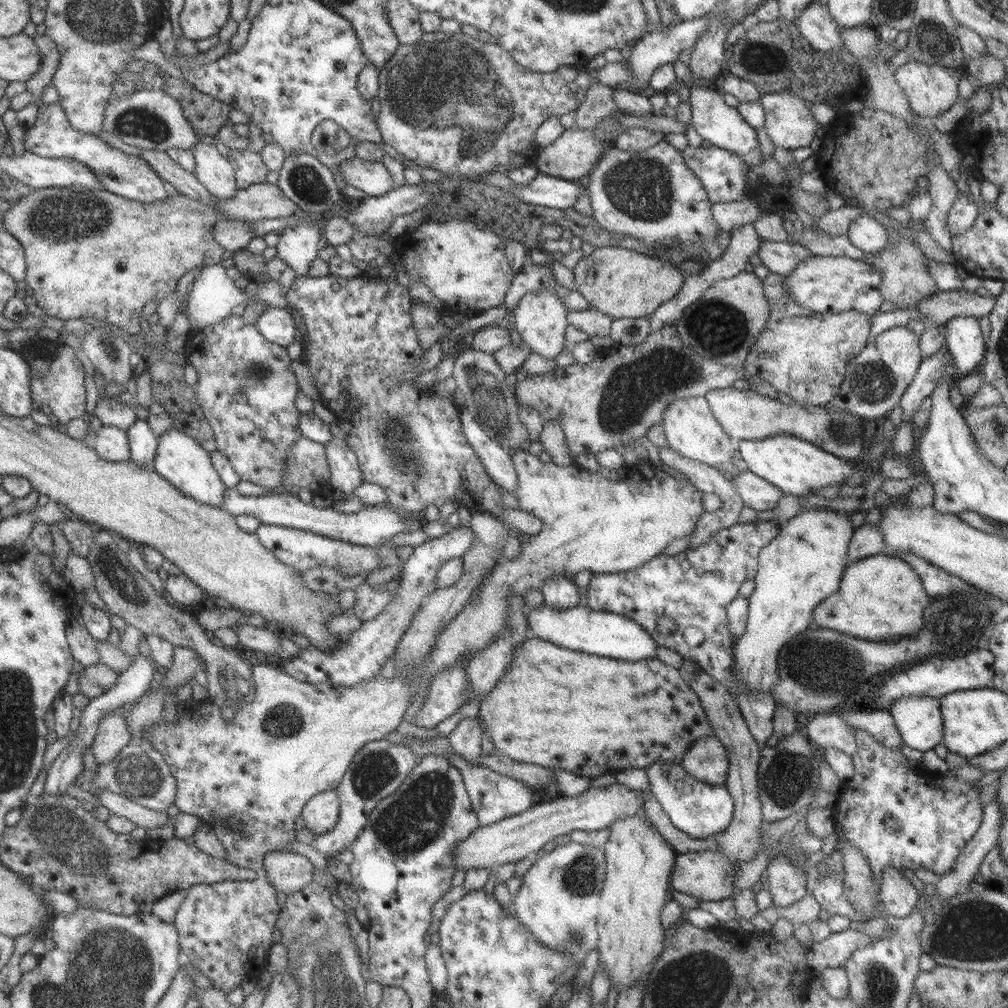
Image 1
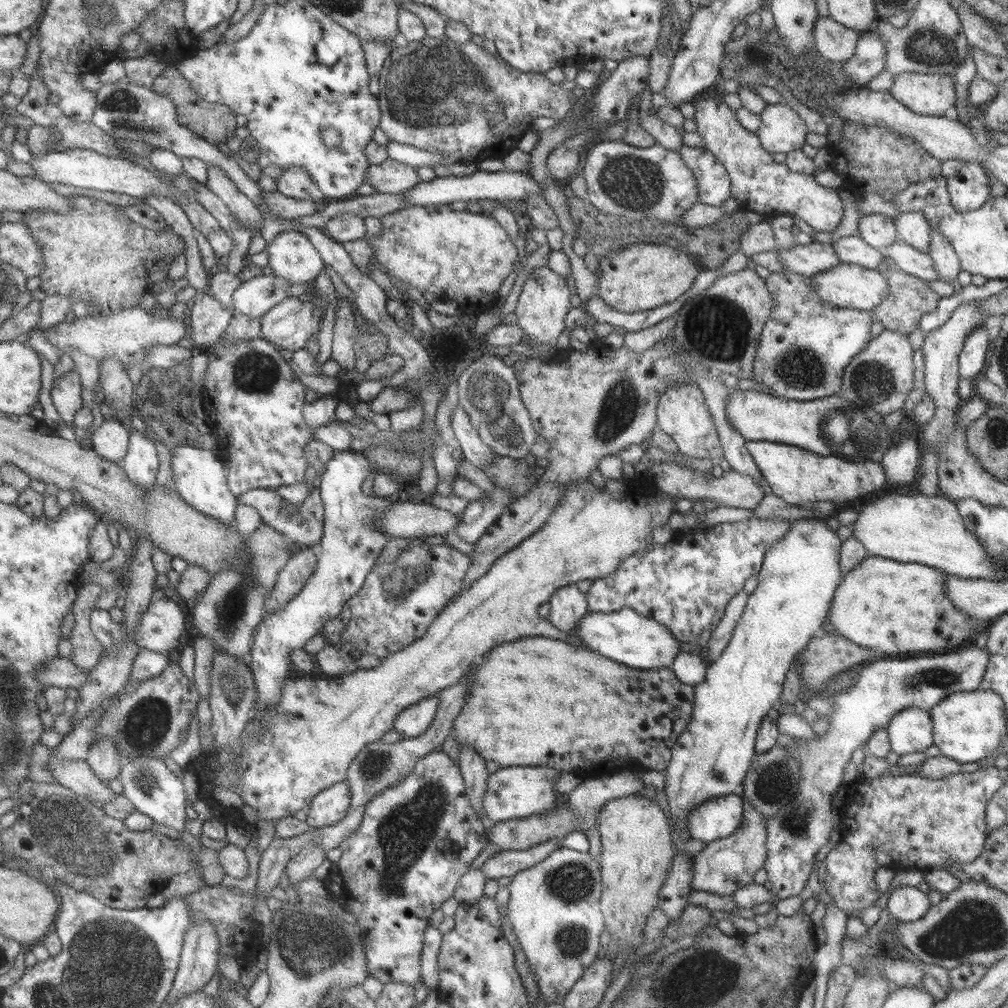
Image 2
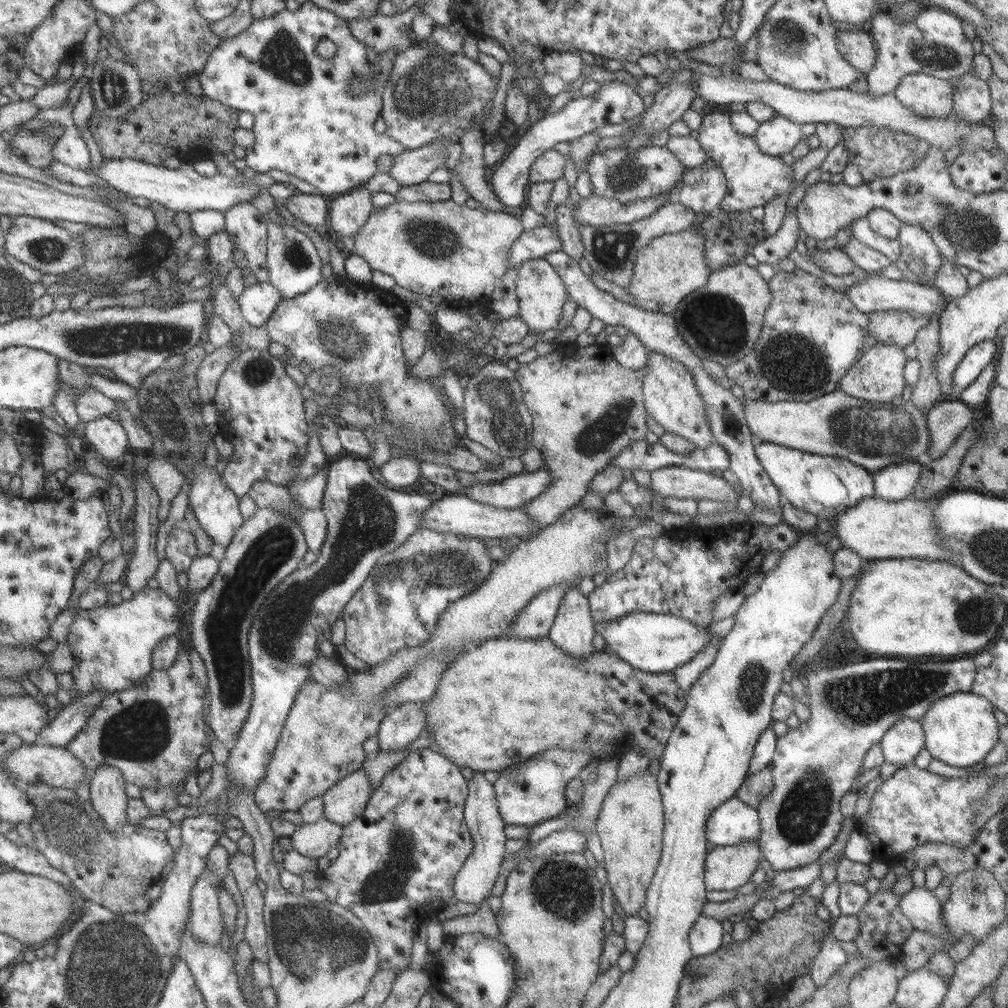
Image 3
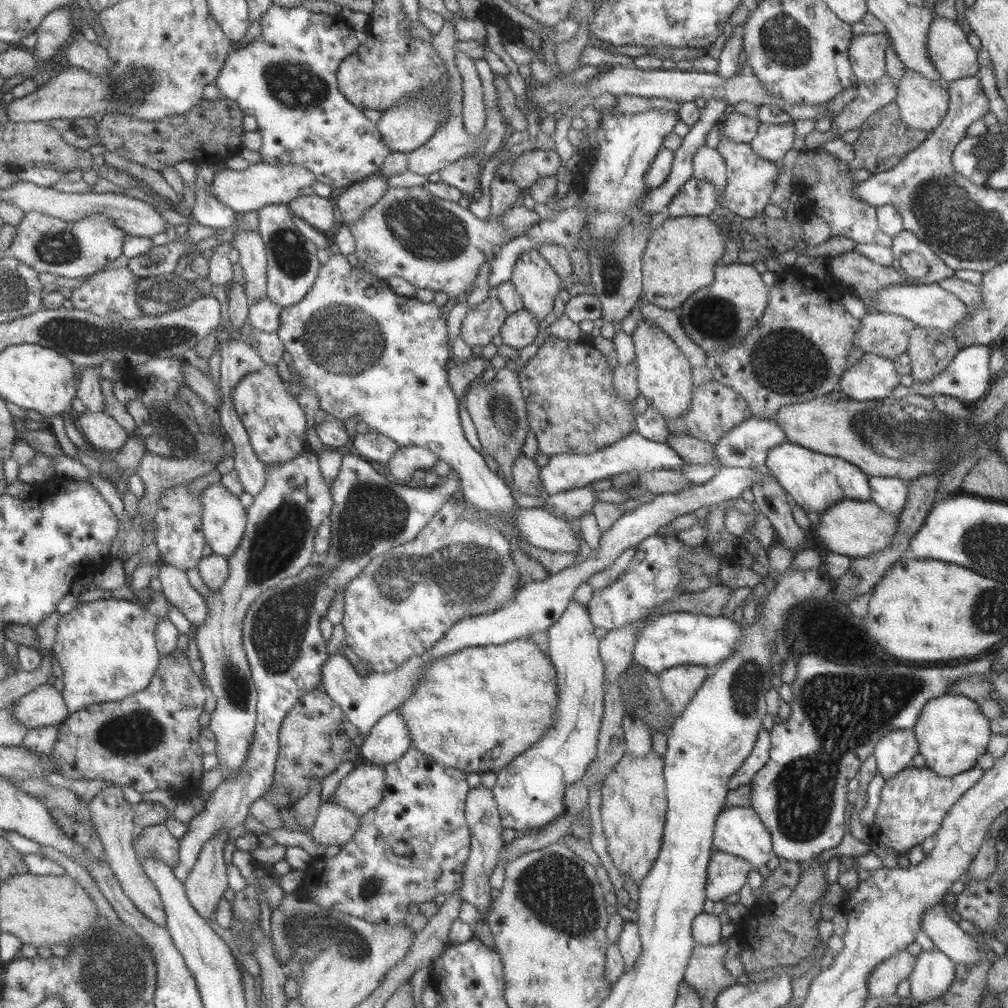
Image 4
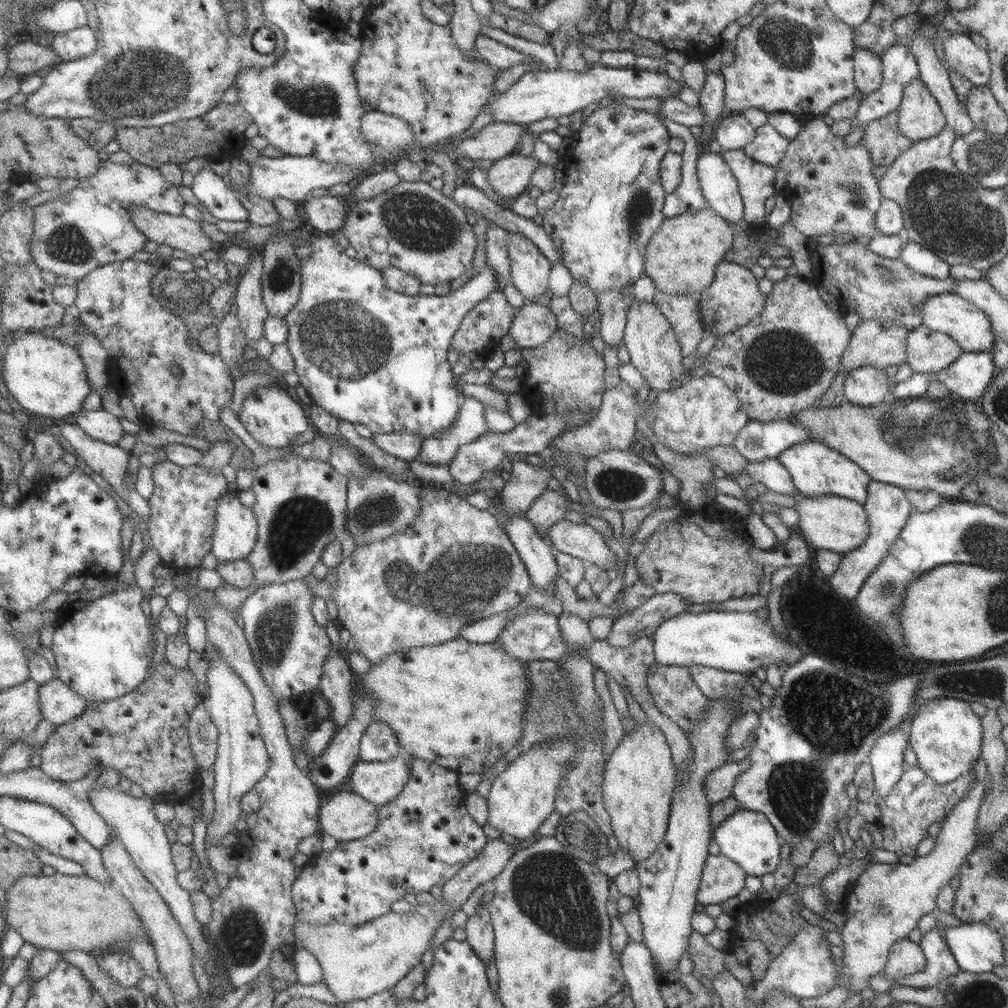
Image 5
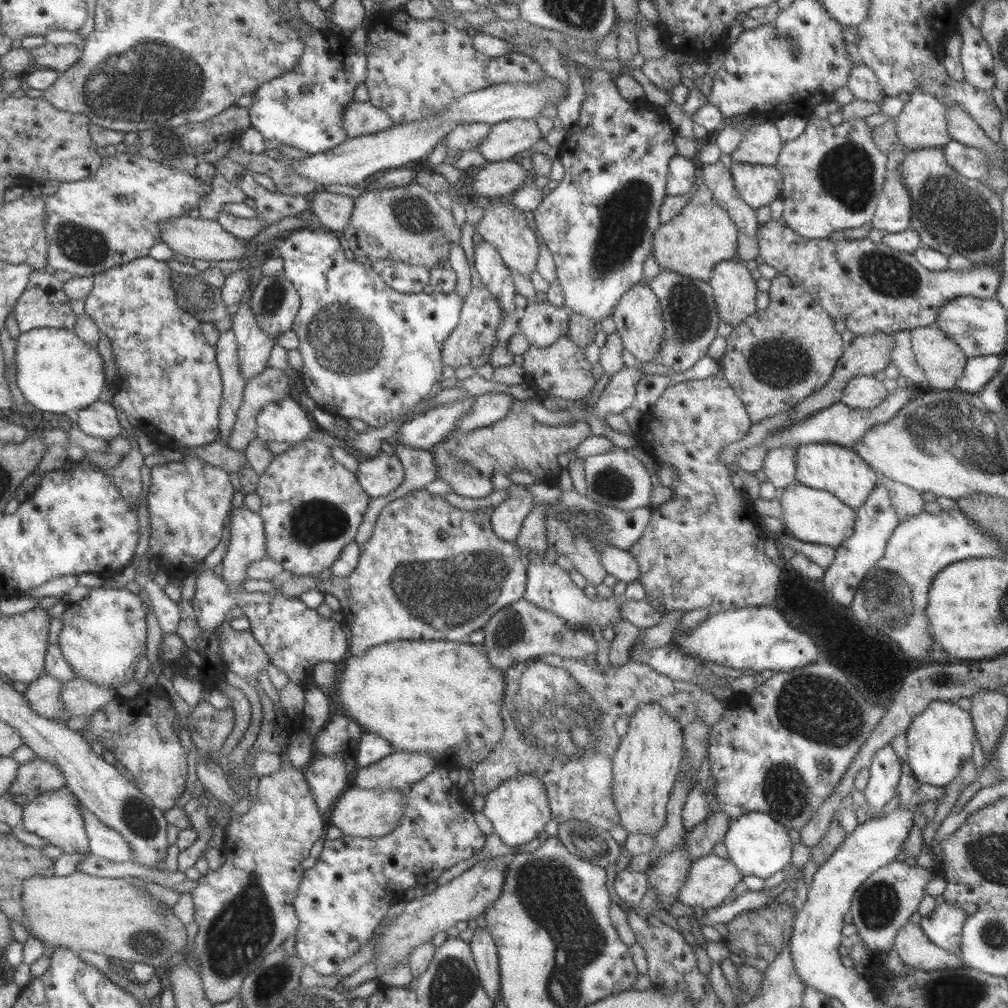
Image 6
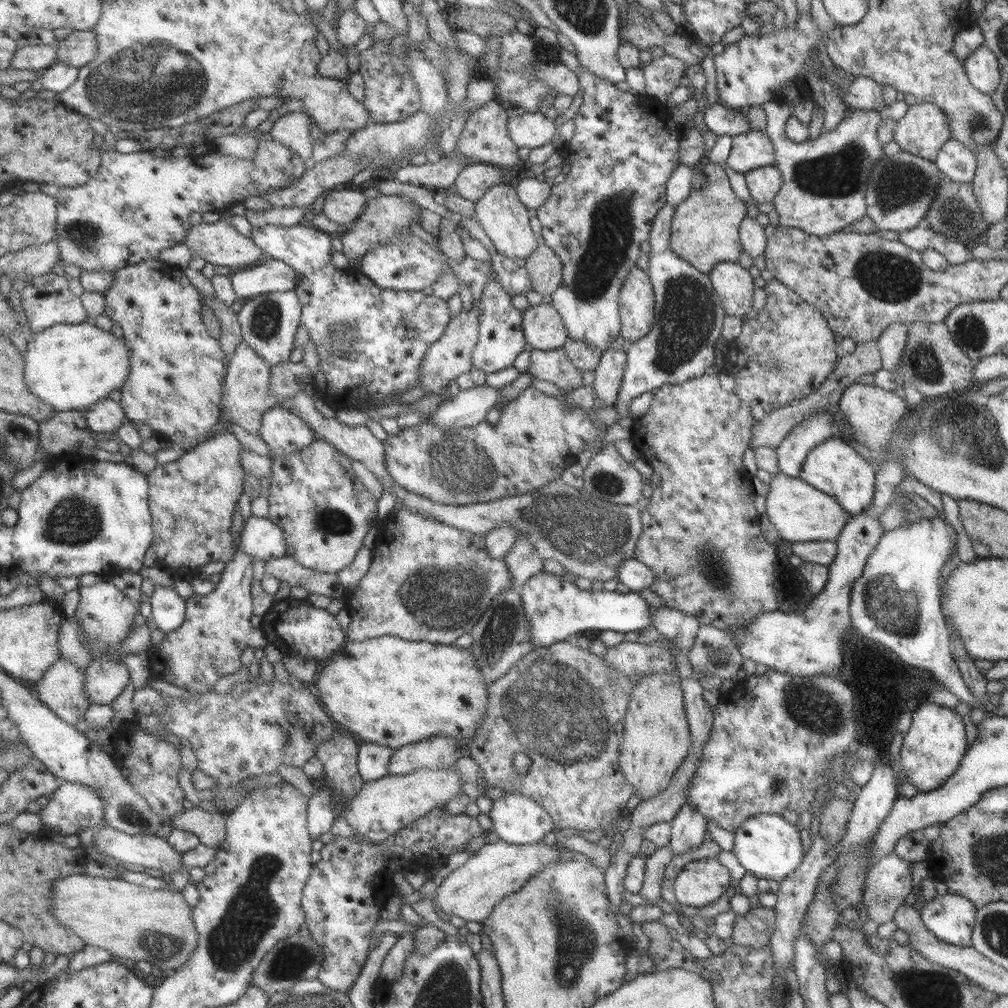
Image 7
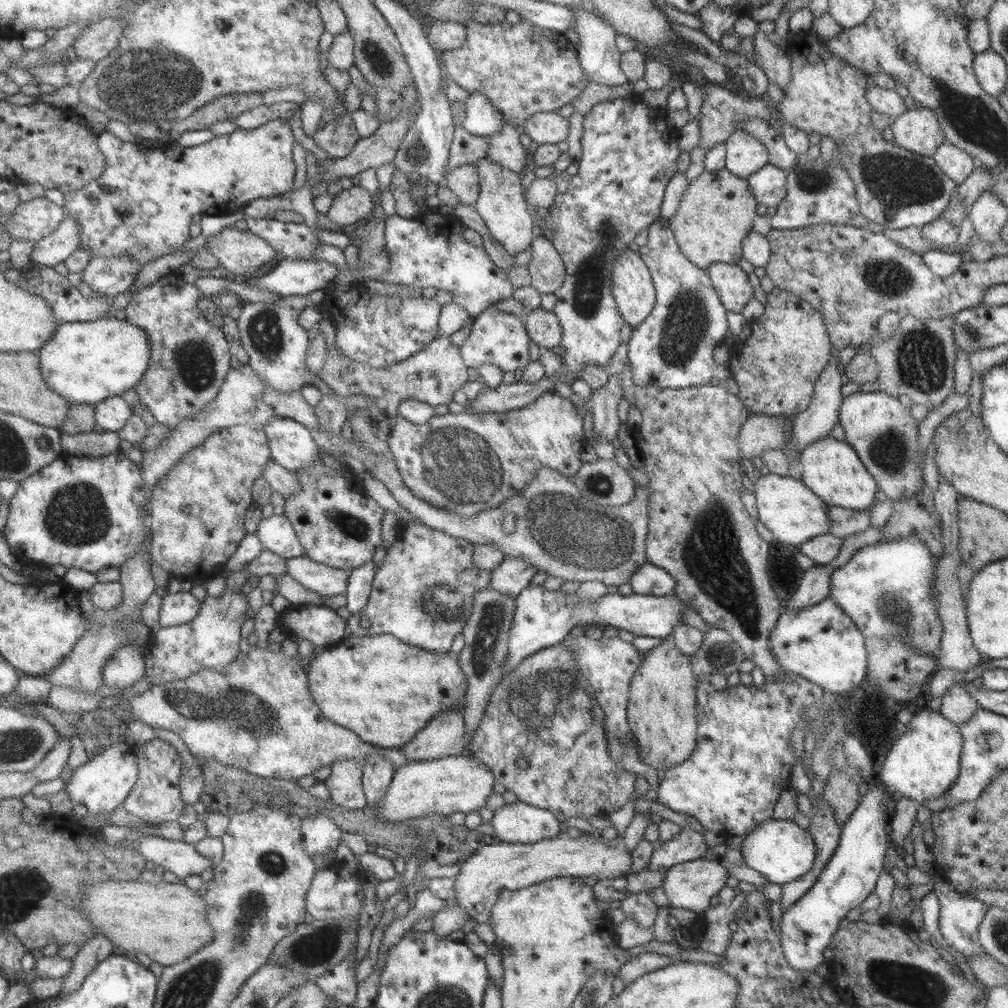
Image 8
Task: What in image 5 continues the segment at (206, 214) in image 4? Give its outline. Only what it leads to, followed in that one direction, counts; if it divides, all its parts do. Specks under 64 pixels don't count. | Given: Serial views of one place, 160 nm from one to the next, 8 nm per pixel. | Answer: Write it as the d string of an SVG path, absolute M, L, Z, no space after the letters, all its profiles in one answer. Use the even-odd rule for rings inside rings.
M211 167L200 170L193 176L190 189L197 201L203 205L201 209L216 221L247 222L247 211Z

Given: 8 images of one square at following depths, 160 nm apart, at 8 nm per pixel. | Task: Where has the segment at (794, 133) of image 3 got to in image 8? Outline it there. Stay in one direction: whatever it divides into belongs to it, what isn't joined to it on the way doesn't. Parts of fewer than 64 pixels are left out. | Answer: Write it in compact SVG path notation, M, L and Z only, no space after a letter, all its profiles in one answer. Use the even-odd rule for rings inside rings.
M735 129L723 142L726 148L724 168L747 178L768 163L766 146L753 135Z

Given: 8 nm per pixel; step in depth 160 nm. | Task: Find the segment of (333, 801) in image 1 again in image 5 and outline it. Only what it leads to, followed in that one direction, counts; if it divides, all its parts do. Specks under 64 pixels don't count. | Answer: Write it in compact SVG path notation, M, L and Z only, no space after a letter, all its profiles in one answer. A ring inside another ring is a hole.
M409 754L385 762L365 762L358 760L350 770L349 786L373 807L391 802L401 792L409 778Z

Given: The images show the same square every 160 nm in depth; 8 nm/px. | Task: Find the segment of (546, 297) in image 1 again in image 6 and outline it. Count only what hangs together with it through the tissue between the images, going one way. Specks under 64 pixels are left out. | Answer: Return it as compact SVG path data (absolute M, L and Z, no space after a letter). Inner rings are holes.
M502 198L499 200L488 201L489 206L482 210L482 218L477 222L477 235L480 240L489 242L495 247L504 266L509 271L515 271L523 275L525 279L530 279L531 273L535 271L537 265L537 238L533 231L528 227L528 222L522 216L517 208L511 205L511 202L505 202Z

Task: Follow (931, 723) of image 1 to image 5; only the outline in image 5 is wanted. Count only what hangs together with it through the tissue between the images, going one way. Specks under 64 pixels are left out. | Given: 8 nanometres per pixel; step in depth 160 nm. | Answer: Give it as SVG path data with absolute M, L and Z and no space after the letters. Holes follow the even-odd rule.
M897 729L885 732L873 743L867 762L872 768L874 801L885 798L884 796L903 774L906 766L903 761L903 751L907 748L905 734Z

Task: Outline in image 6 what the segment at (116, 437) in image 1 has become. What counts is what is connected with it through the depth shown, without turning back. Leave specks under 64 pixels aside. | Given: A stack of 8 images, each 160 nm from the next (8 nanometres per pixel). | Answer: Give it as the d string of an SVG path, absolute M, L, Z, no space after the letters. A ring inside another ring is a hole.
M96 400L93 404L76 412L74 418L81 432L93 438L109 441L119 435L121 430L115 409L109 402Z

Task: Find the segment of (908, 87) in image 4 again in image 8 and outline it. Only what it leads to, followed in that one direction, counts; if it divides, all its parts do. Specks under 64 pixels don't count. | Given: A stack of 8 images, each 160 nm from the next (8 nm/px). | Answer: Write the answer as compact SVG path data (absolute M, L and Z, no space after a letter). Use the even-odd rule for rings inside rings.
M925 107L905 109L894 118L890 129L897 146L925 157L932 156L945 140L937 117Z

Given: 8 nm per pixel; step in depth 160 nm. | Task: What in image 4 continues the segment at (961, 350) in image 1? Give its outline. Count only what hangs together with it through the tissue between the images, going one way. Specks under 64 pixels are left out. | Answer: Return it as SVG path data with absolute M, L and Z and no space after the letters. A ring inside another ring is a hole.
M972 344L963 347L953 355L949 364L933 380L927 382L914 382L909 388L909 392L919 393L922 396L931 397L936 394L952 396L964 402L973 402L975 404L988 390L992 381L989 381L989 369L987 362L993 346Z

